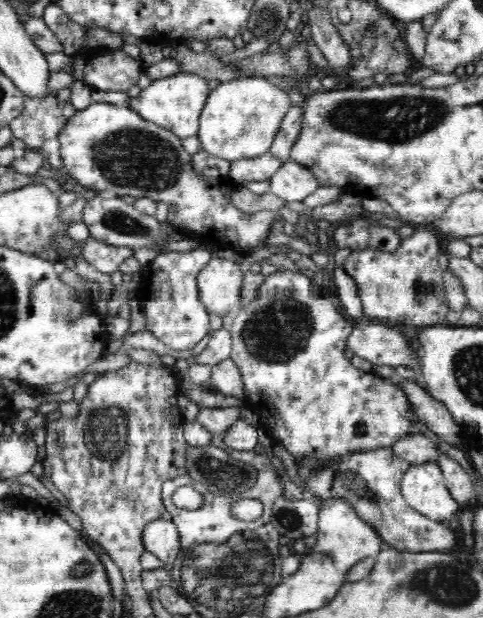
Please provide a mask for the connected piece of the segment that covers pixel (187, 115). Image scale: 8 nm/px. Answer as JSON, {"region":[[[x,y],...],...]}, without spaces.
{"region":[[[180,72],[172,77],[152,80],[146,89],[141,89],[138,97],[129,97],[127,105],[130,109],[140,114],[140,117],[158,124],[160,127],[169,129],[182,139],[197,135],[199,119],[203,105],[207,101],[208,80],[196,73]]]}

